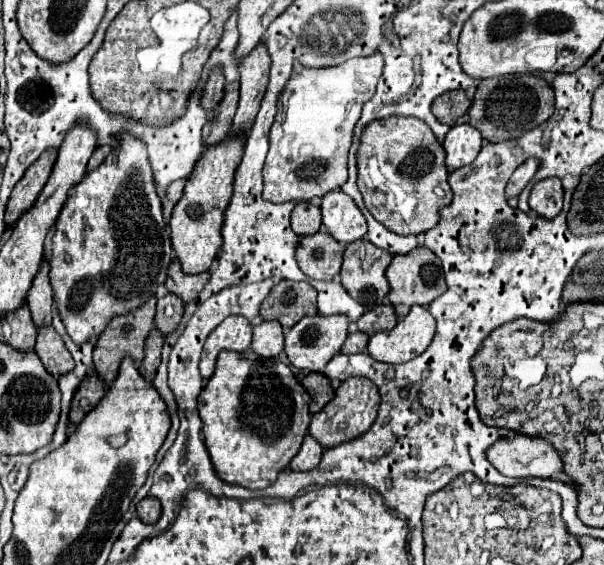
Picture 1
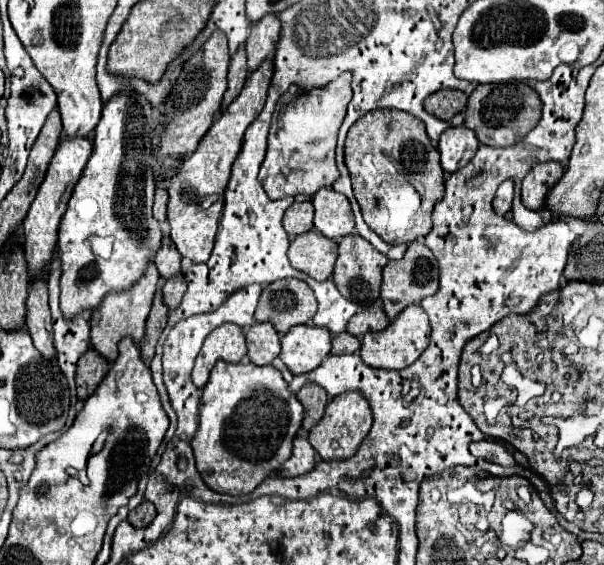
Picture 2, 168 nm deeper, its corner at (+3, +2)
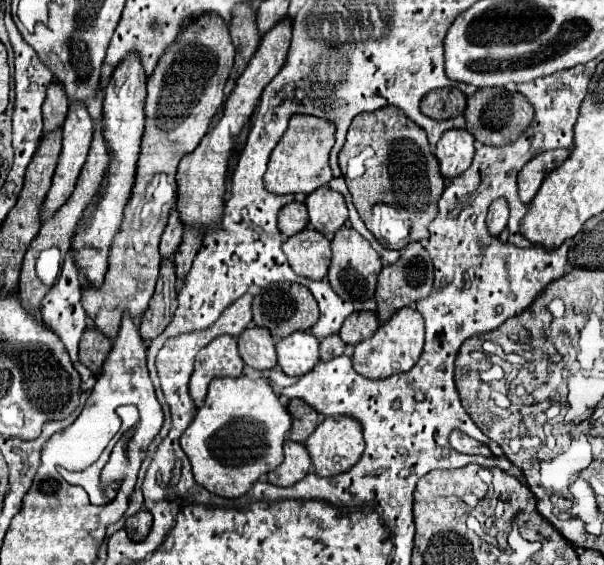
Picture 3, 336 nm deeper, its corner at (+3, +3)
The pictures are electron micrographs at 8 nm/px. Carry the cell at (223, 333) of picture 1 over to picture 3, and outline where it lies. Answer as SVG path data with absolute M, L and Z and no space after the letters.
M219 336L209 346L205 346L195 360L195 370L189 380L191 398L201 404L207 394L207 386L213 378L243 374L243 360L237 352L237 340L233 336Z

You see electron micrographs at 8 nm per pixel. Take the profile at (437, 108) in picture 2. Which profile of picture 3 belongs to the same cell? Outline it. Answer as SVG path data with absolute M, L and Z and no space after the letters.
M443 88L433 90L423 96L421 112L435 120L447 120L463 114L465 110L465 94L459 88Z

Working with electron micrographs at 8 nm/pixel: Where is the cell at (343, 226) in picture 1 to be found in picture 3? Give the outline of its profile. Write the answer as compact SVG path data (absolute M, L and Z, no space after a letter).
M321 186L305 198L305 206L309 210L311 226L333 240L335 232L347 222L347 206L339 192L329 186Z

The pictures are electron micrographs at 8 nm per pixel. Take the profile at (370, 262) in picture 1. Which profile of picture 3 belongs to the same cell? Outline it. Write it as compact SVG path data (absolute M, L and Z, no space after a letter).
M349 224L341 226L335 232L335 238L331 240L331 266L329 266L329 282L333 290L343 298L351 302L363 302L367 298L375 296L375 284L377 284L377 274L381 272L383 264L377 252L373 252L371 244Z

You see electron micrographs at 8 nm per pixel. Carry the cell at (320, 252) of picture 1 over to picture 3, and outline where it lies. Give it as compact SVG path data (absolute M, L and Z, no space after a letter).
M307 226L299 234L287 238L287 242L283 242L283 252L295 274L311 280L321 280L327 276L331 262L329 240L315 228Z

